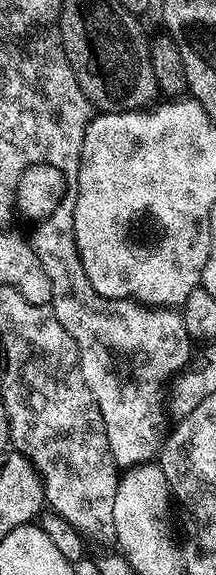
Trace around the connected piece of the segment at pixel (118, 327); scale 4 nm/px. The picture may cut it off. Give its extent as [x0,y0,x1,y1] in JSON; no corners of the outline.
[31,192,191,470]

